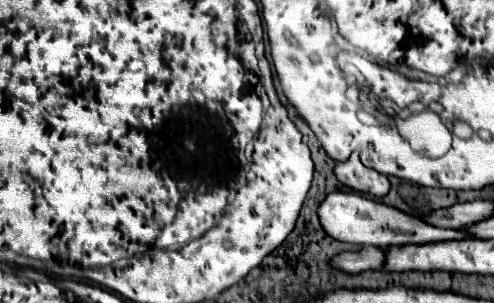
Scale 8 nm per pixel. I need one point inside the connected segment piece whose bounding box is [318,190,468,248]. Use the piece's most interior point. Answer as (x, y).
(349, 217)

